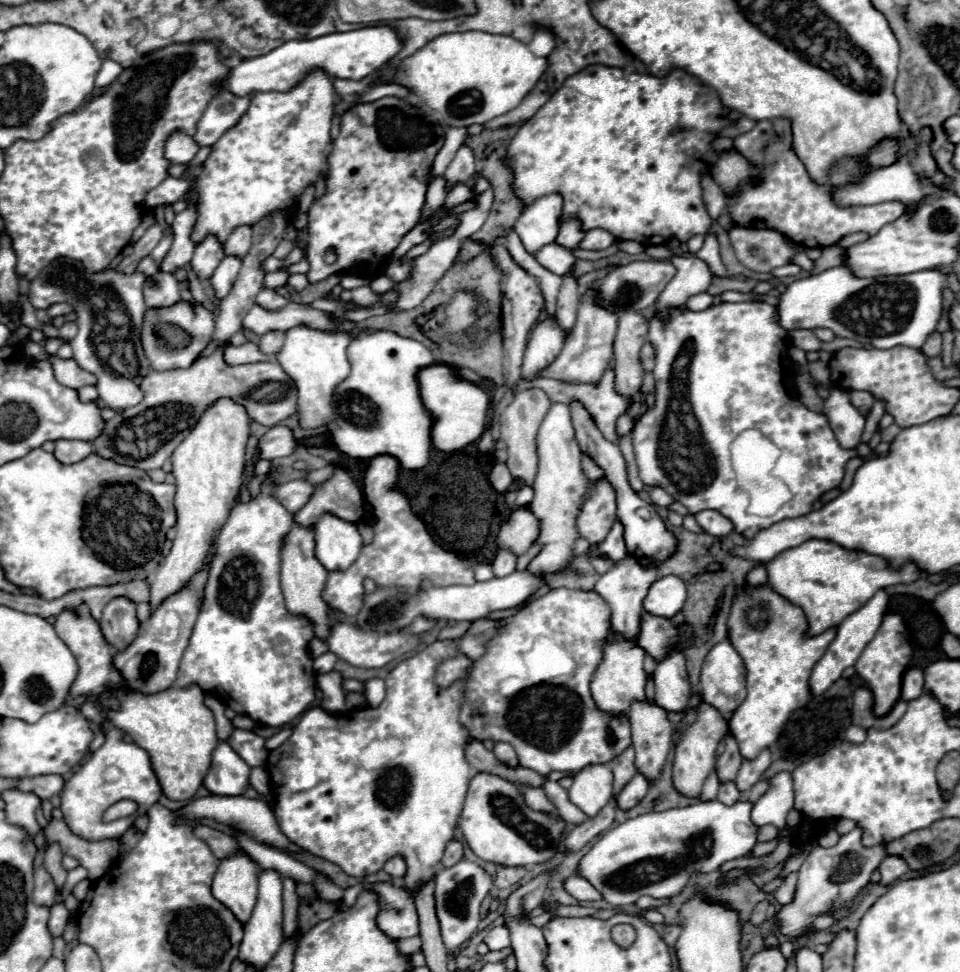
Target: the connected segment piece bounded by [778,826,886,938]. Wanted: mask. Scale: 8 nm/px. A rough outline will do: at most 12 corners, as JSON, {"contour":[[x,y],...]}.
{"contour":[[862,828],[836,846],[818,840],[802,862],[794,902],[778,912],[802,936],[832,906],[848,906],[886,858]]}

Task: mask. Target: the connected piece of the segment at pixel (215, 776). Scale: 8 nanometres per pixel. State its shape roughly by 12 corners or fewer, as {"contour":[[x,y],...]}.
{"contour":[[218,742],[204,786],[212,794],[238,796],[250,766],[228,742]]}

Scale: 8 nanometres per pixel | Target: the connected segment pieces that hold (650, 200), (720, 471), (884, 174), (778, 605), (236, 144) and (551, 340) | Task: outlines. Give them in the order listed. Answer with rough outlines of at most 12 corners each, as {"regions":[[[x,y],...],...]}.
{"regions":[[[684,70],[570,76],[508,148],[516,194],[642,246],[712,220],[730,118]],[[766,302],[650,314],[638,476],[736,532],[812,512],[842,448]],[[910,152],[868,170],[860,184],[834,192],[838,206],[900,200],[914,204],[924,188]],[[768,584],[736,590],[728,640],[746,700],[728,728],[744,758],[810,700],[836,628]],[[334,86],[254,94],[194,180],[194,242],[326,174]],[[556,316],[538,322],[524,350],[522,376],[534,378],[560,354],[566,332]]]}

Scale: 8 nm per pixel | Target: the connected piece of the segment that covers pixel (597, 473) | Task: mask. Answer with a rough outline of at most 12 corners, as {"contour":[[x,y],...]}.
{"contour":[[582,454],[582,472],[586,480],[598,482],[604,470],[586,454]]}

